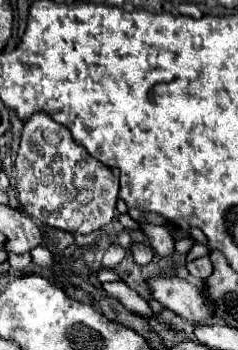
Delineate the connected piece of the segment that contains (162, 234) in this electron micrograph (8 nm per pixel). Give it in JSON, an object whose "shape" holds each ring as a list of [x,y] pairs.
{"shape":[[[141,224],[141,226],[143,226],[143,234],[149,238],[149,244],[155,250],[155,254],[169,258],[175,252],[175,240],[163,226],[153,226],[153,224]]]}

